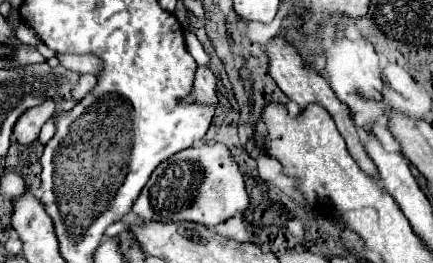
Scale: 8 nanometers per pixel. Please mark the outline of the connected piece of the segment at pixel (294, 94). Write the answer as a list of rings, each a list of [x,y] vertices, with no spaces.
[[[272,37],[270,43],[268,43],[268,47],[266,47],[266,53],[268,53],[268,57],[270,57],[270,75],[274,77],[274,81],[278,83],[278,87],[284,91],[284,95],[286,95],[290,101],[296,101],[298,107],[300,107],[300,111],[304,111],[304,109],[306,109],[308,105],[312,105],[312,103],[322,105],[322,107],[332,115],[332,119],[334,119],[338,131],[342,133],[342,137],[344,137],[346,145],[348,145],[350,155],[356,159],[358,167],[360,167],[366,175],[370,175],[372,179],[378,179],[378,169],[374,167],[374,161],[370,159],[370,155],[366,155],[366,149],[364,149],[364,145],[362,145],[360,141],[358,129],[356,129],[354,123],[352,123],[350,111],[338,101],[338,97],[334,95],[334,91],[328,87],[326,79],[324,79],[320,73],[316,73],[316,71],[304,67],[302,57],[300,57],[300,55],[296,53],[296,49],[294,49],[292,45],[288,45],[282,37]]]

